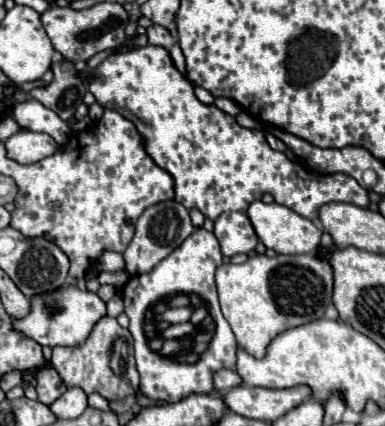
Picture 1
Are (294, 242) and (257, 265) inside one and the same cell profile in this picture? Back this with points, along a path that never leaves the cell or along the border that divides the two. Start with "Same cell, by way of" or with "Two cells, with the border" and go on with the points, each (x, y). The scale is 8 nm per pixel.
Two cells, with the border (278, 255), (293, 256), (298, 254), (311, 254), (317, 252)

